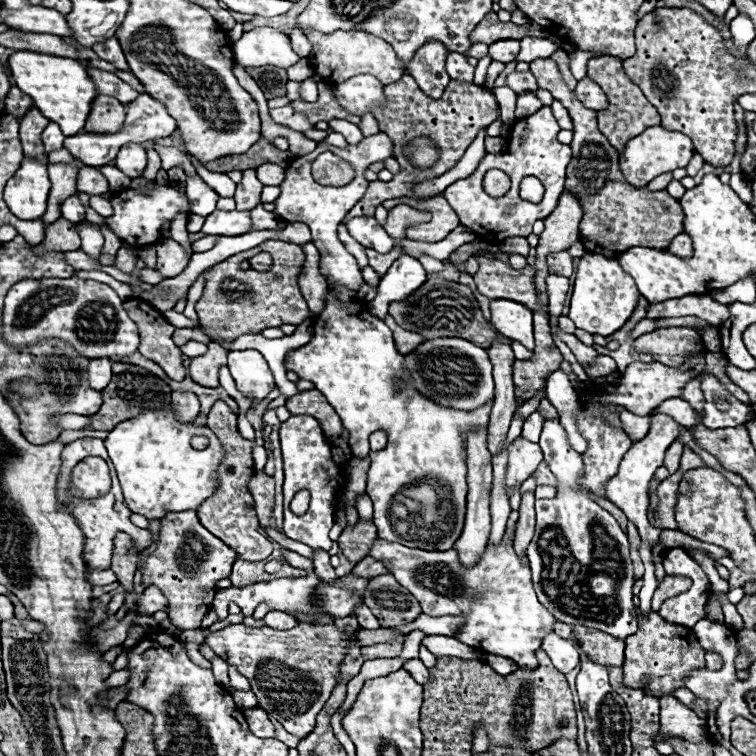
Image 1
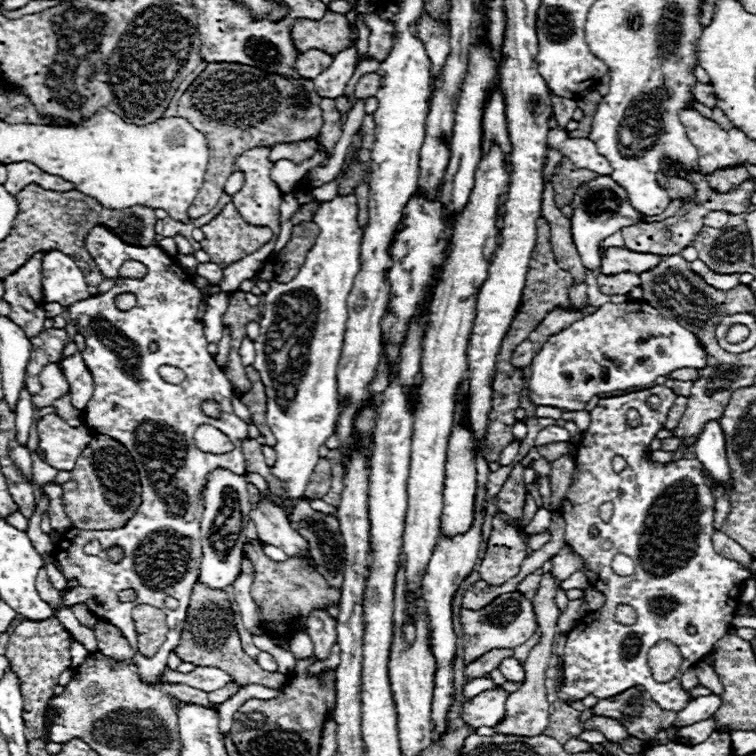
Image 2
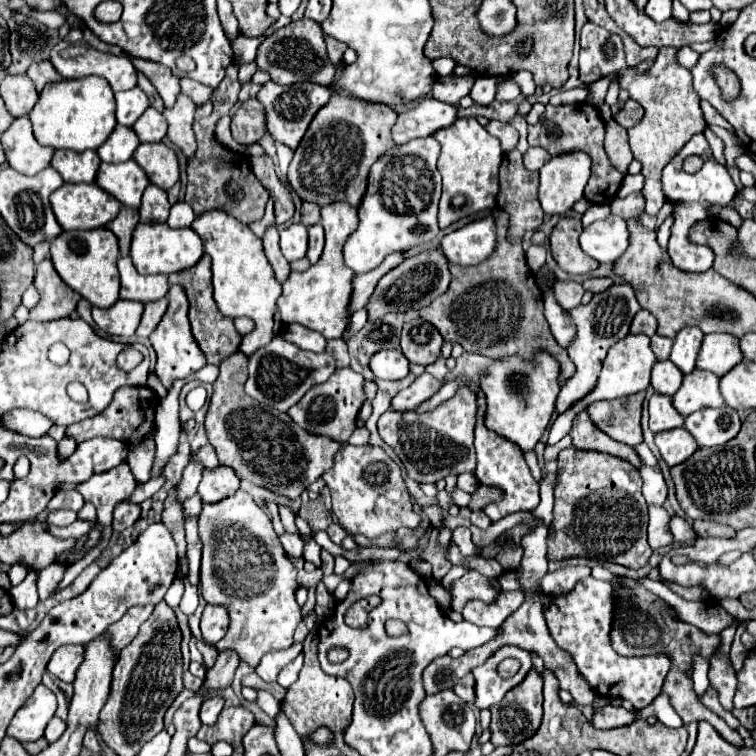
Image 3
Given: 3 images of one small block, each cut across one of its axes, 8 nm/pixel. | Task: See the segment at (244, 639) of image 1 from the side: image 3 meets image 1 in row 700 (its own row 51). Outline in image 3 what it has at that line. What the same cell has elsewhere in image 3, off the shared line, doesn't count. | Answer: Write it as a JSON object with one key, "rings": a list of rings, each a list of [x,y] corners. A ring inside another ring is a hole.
{"rings":[[[302,18],[292,26],[284,26],[280,32],[264,40],[258,48],[256,62],[260,70],[268,72],[278,84],[298,84],[298,82],[318,82],[322,86],[330,86],[334,78],[334,64],[326,56],[324,34],[318,22]]]}

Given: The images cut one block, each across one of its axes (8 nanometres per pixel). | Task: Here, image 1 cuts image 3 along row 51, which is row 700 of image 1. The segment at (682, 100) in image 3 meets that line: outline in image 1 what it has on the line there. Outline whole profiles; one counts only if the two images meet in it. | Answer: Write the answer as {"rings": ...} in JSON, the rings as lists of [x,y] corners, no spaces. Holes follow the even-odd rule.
{"rings":[[[660,698],[660,732],[656,740],[678,736],[694,744],[704,744],[708,740],[706,720],[698,718],[688,706],[680,704],[676,698]]]}

